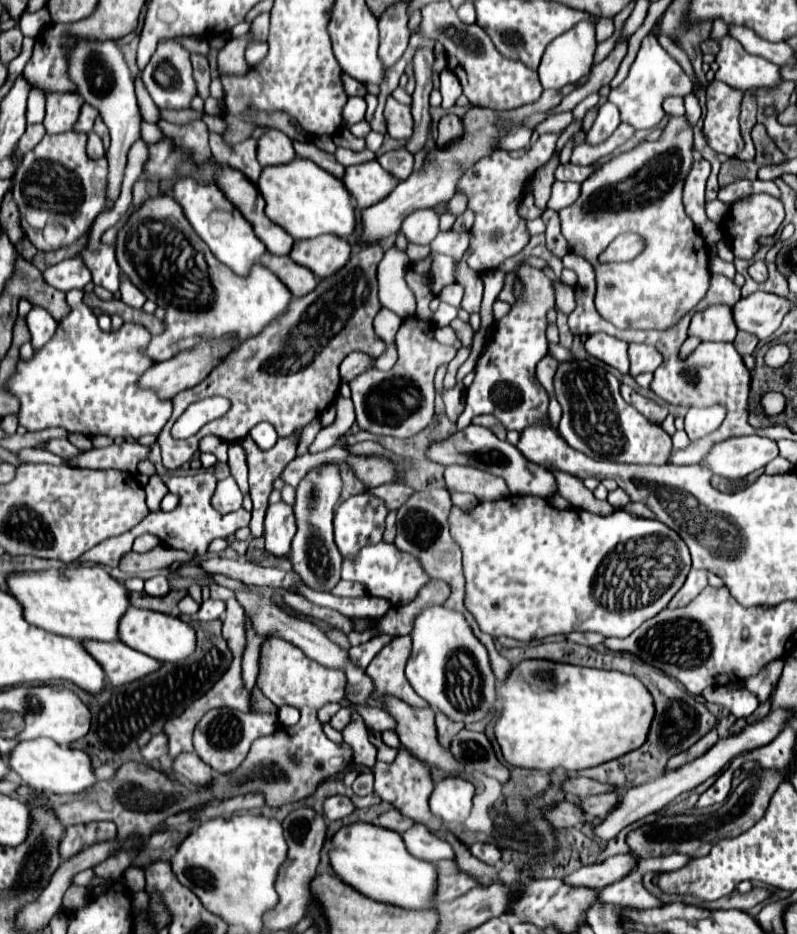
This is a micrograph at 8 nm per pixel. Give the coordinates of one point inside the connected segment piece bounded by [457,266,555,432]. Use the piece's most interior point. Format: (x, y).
(505, 385)

